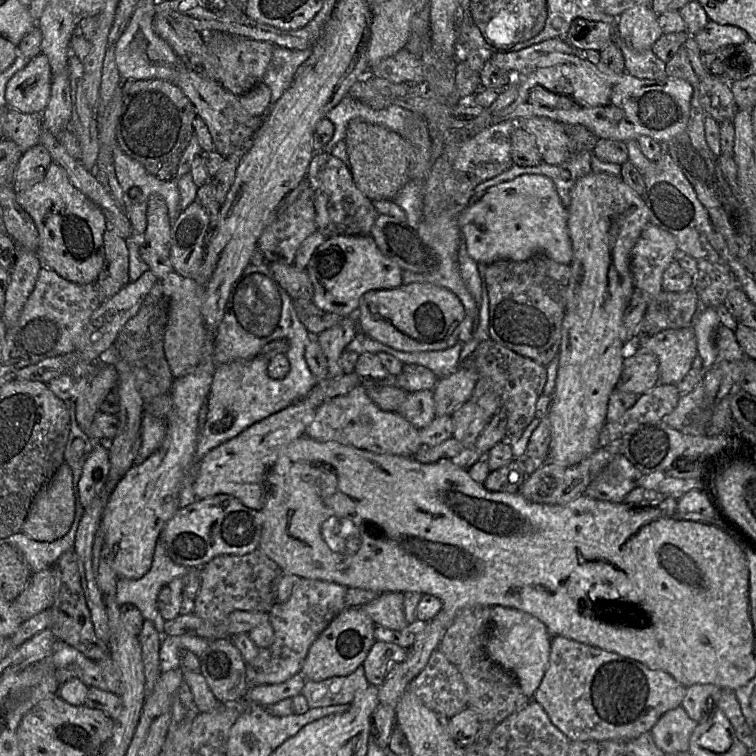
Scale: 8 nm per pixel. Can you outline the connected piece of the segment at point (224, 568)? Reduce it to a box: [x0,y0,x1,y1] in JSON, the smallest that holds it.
[193,547,280,624]

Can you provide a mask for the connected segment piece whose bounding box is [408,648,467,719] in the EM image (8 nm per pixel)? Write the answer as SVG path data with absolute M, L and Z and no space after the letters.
M438 648L426 666L409 683L408 689L429 709L451 719L467 702L467 688L458 669Z

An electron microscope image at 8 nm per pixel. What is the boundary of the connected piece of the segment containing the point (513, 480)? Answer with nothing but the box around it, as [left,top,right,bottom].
[483,459,527,493]

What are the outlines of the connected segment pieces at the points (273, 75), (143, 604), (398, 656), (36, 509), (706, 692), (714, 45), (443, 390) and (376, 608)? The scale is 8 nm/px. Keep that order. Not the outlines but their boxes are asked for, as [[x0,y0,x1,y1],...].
[[262,46,312,103],[115,537,189,640],[362,640,407,687],[21,461,76,542],[681,684,722,723],[692,20,749,53],[433,367,479,417],[347,592,409,631]]

